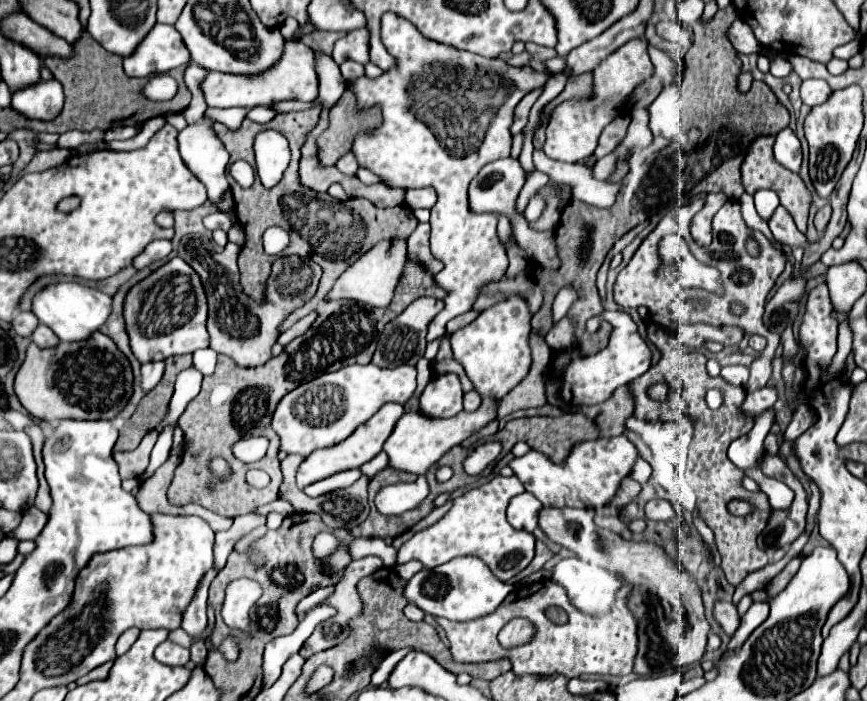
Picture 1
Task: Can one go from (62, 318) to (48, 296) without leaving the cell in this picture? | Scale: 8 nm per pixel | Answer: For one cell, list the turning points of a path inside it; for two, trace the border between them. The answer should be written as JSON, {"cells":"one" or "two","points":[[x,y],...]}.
{"cells":"one","points":[[56,307]]}

